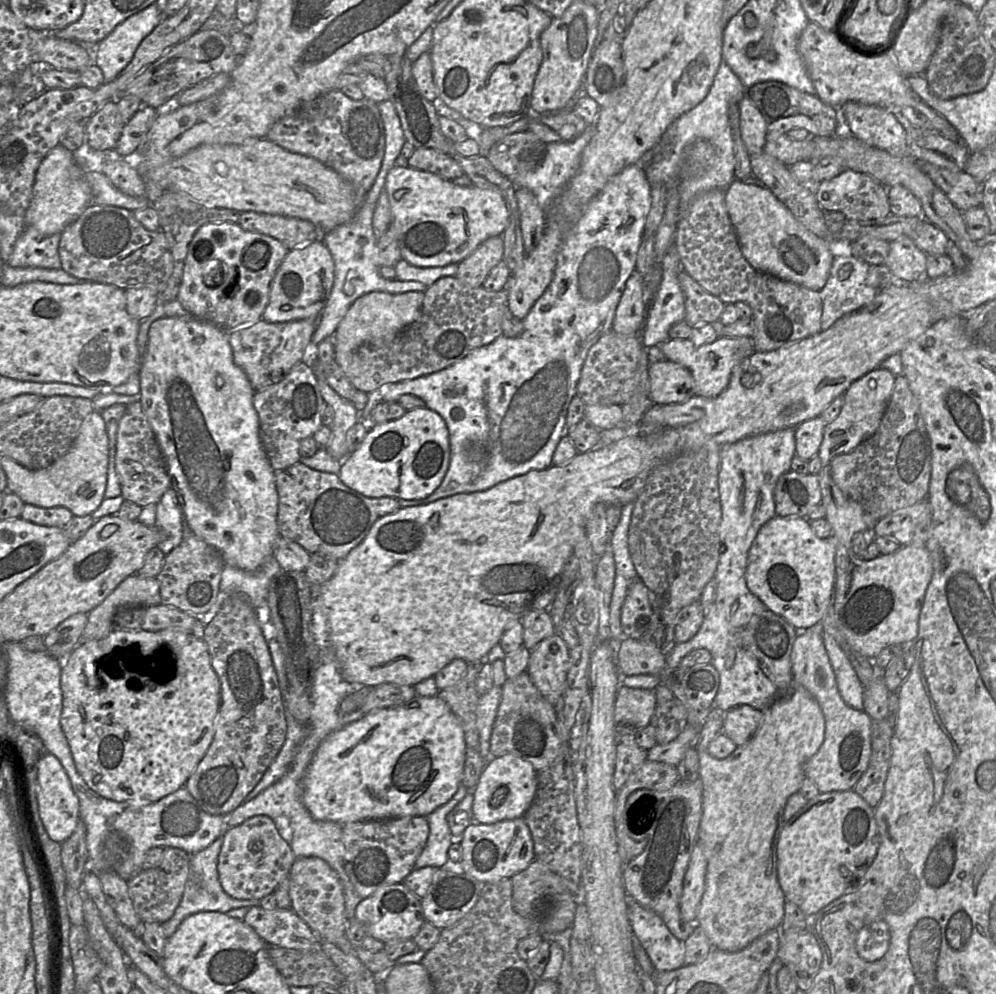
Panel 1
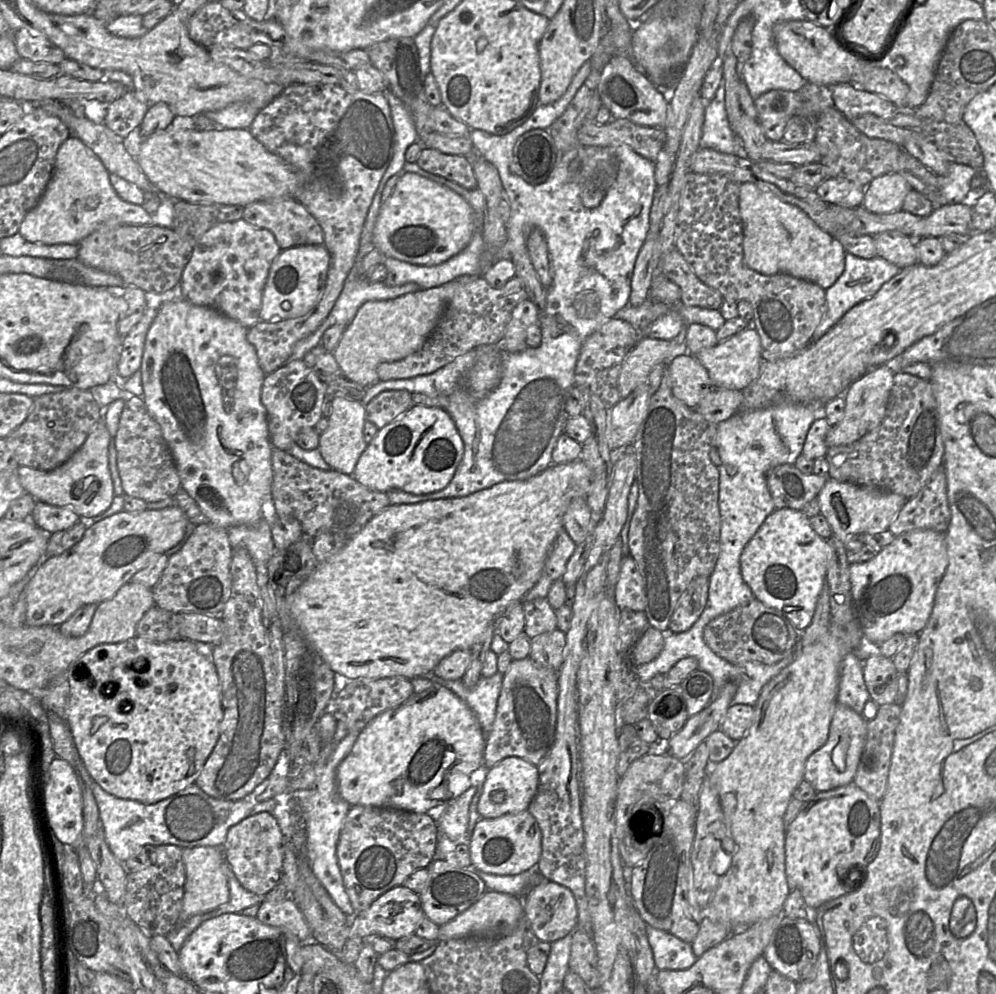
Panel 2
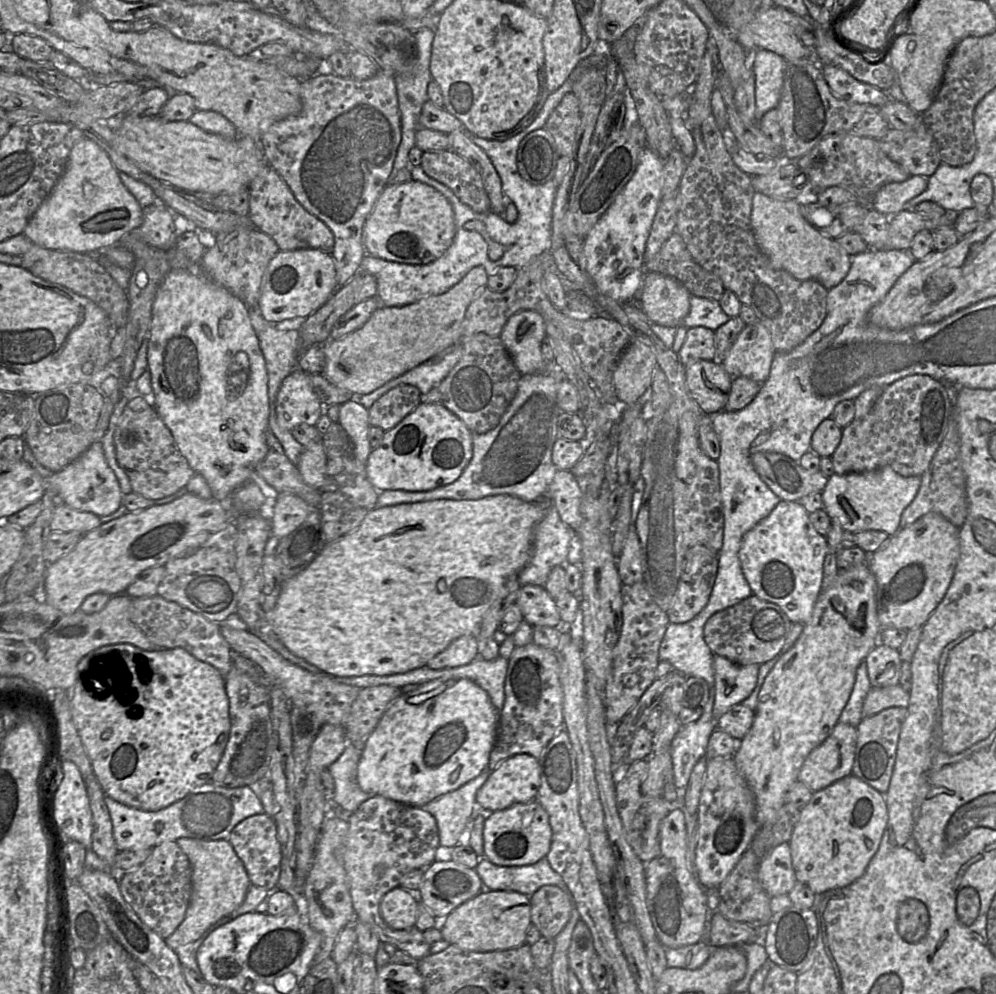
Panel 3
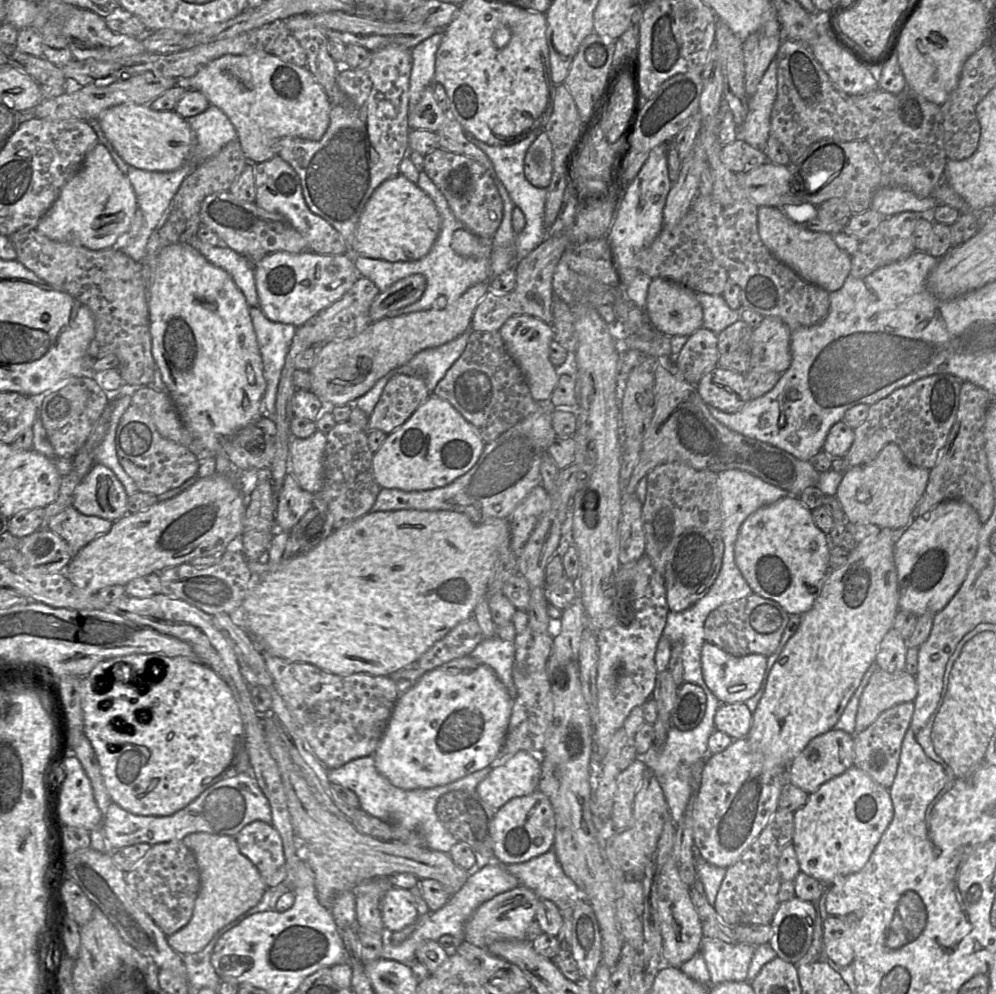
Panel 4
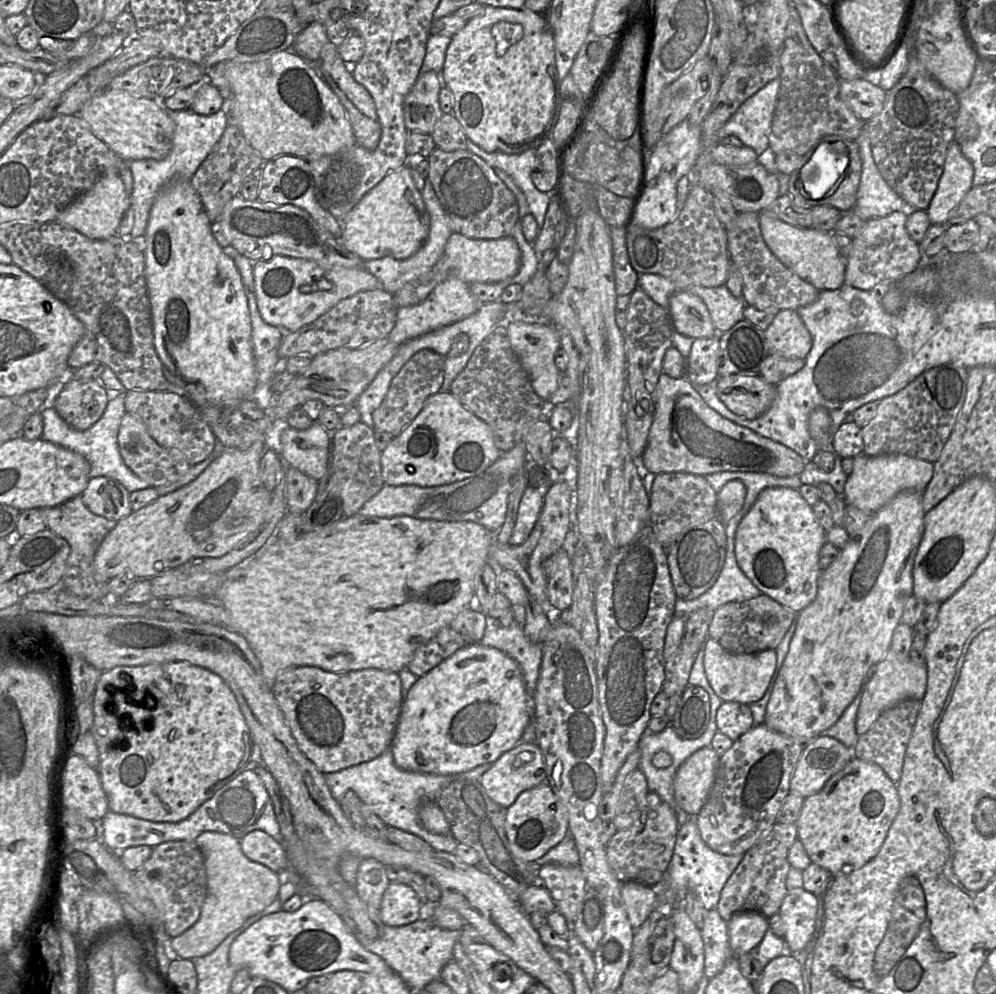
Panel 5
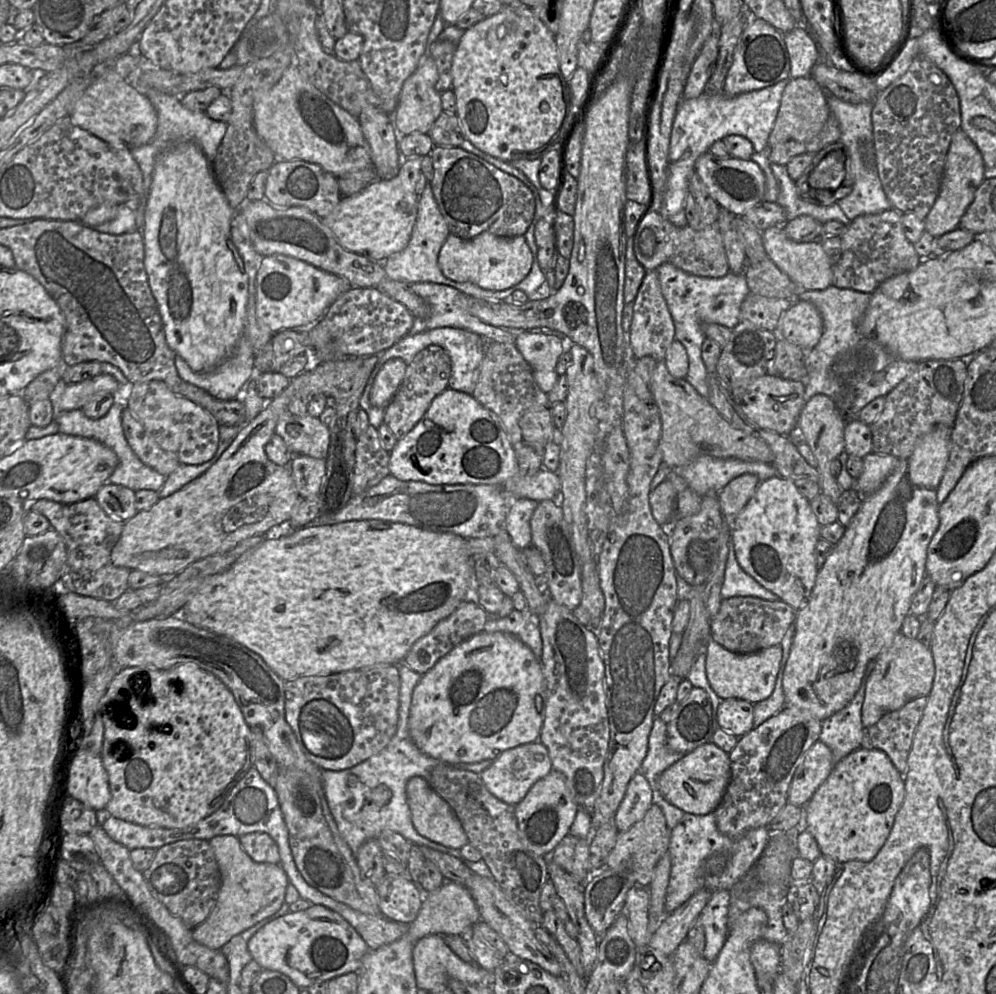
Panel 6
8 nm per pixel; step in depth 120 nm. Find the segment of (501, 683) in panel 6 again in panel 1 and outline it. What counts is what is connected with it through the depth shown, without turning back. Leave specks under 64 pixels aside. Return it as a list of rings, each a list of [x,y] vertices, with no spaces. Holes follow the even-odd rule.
[[[438,695],[416,696],[401,706],[376,709],[323,739],[305,770],[303,803],[315,819],[340,825],[402,816],[426,817],[457,792],[463,776],[465,750],[460,720]]]

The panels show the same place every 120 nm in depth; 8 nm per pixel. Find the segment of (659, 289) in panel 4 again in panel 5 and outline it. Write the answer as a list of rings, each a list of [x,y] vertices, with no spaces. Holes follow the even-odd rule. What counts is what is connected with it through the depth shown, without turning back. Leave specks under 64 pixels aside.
[[[680,290],[671,295],[668,313],[674,331],[692,339],[718,336],[709,311],[696,295]]]

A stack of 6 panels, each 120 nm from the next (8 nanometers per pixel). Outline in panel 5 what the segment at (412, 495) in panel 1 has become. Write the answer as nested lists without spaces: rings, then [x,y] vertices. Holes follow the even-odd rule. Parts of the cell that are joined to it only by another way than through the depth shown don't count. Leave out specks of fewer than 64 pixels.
[[[451,393],[430,396],[421,412],[381,452],[384,484],[432,487],[475,476],[500,456],[489,425],[465,408]]]

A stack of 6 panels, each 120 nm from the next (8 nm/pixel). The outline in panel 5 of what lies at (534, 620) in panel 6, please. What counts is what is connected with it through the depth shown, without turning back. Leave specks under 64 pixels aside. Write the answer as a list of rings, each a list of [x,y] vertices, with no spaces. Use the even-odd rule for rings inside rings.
[[[515,621],[508,627],[486,627],[479,643],[513,658],[521,668],[528,696],[533,696],[542,662],[542,644],[532,642]]]

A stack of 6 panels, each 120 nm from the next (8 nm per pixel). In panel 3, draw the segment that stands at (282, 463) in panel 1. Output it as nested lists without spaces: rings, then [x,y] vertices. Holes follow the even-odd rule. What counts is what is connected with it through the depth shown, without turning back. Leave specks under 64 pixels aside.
[[[297,368],[283,380],[275,404],[280,427],[291,432],[300,424],[316,426],[323,411],[324,405],[314,392],[309,373]]]

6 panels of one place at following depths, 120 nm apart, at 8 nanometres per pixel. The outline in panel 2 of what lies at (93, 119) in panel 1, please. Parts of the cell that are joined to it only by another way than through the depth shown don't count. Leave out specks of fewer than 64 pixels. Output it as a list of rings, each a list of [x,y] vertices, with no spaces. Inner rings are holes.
[[[127,91],[109,103],[104,124],[124,139],[140,126],[148,109],[148,104],[140,101],[133,91]]]

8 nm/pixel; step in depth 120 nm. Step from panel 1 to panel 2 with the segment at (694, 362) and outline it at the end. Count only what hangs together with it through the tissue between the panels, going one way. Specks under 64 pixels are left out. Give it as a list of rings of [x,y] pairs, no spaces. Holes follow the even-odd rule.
[[[752,325],[713,347],[700,350],[694,356],[708,371],[715,388],[733,390],[743,390],[754,381],[763,362],[760,337]],[[640,336],[622,363],[618,377],[621,398],[626,398],[640,384],[647,382],[655,365],[667,363],[673,356],[685,353],[685,346],[676,346],[672,340]]]

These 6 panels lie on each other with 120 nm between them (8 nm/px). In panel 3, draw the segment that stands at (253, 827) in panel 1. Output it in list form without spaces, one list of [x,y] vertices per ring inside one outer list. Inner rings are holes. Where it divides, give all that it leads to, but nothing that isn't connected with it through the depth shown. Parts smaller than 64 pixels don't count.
[[[263,812],[242,820],[231,831],[228,840],[241,859],[250,884],[266,890],[275,888],[281,871],[282,850],[273,817]]]

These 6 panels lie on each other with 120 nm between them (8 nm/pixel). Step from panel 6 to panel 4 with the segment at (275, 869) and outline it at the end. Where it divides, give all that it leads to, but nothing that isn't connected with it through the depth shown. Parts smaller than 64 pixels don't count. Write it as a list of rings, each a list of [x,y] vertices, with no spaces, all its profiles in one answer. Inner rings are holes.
[[[205,832],[191,833],[182,840],[195,855],[200,886],[189,922],[166,940],[179,954],[200,952],[223,927],[254,907],[267,889],[257,867],[239,850],[235,837]]]

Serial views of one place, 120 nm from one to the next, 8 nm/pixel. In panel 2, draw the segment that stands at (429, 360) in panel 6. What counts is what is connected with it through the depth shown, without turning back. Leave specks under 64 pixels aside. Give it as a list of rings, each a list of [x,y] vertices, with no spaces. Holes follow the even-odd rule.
[[[384,391],[366,405],[366,418],[367,421],[381,429],[399,418],[413,406],[412,393],[409,391]]]

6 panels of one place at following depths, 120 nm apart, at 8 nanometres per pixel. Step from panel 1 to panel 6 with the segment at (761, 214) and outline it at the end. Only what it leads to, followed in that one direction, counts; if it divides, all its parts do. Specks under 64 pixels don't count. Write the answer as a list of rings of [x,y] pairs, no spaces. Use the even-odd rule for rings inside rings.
[[[783,225],[765,229],[762,237],[769,258],[802,290],[825,290],[833,285],[833,264],[819,240],[805,243],[793,241],[784,232]]]

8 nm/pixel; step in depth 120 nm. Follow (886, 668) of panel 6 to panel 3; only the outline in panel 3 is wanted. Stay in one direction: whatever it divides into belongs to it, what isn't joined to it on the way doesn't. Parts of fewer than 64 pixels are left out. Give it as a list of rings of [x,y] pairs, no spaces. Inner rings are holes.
[[[899,684],[876,688],[871,687],[862,707],[862,718],[867,718],[890,707],[905,707],[909,705],[910,693]]]

